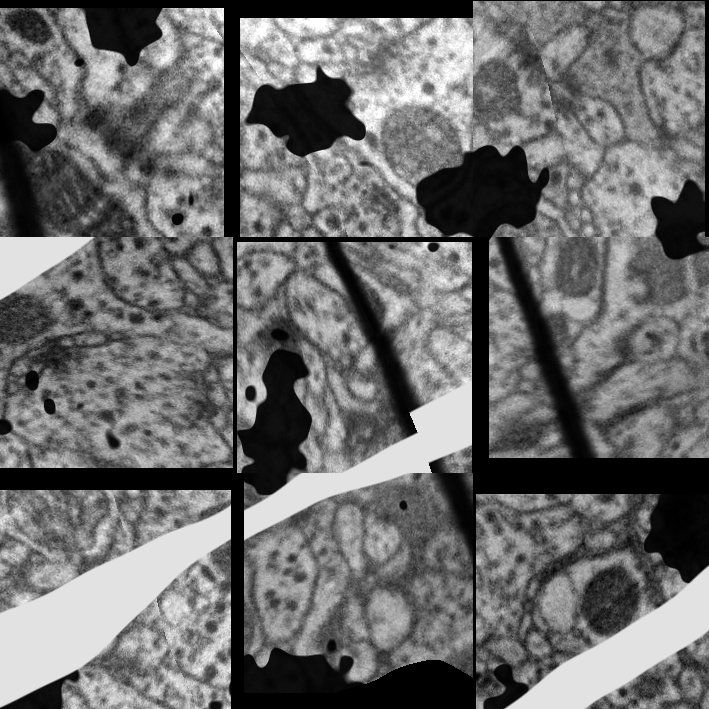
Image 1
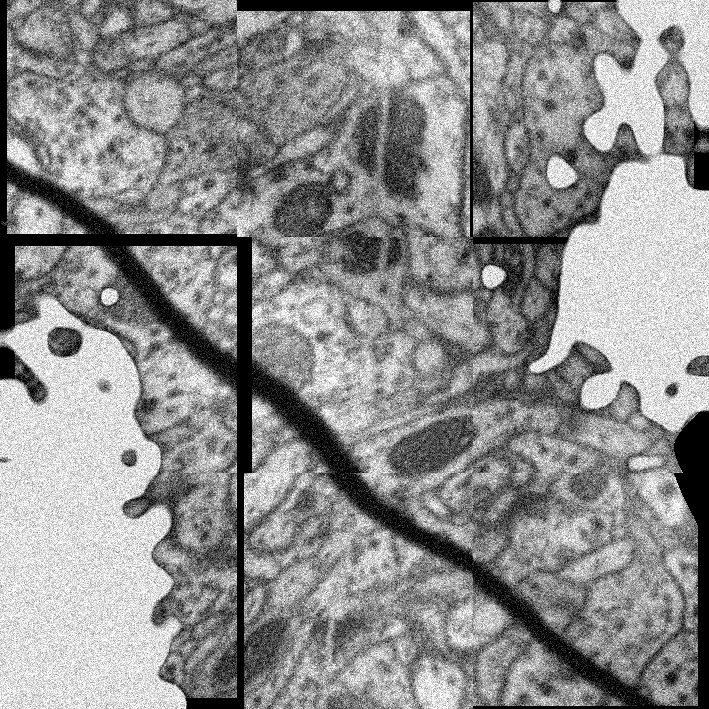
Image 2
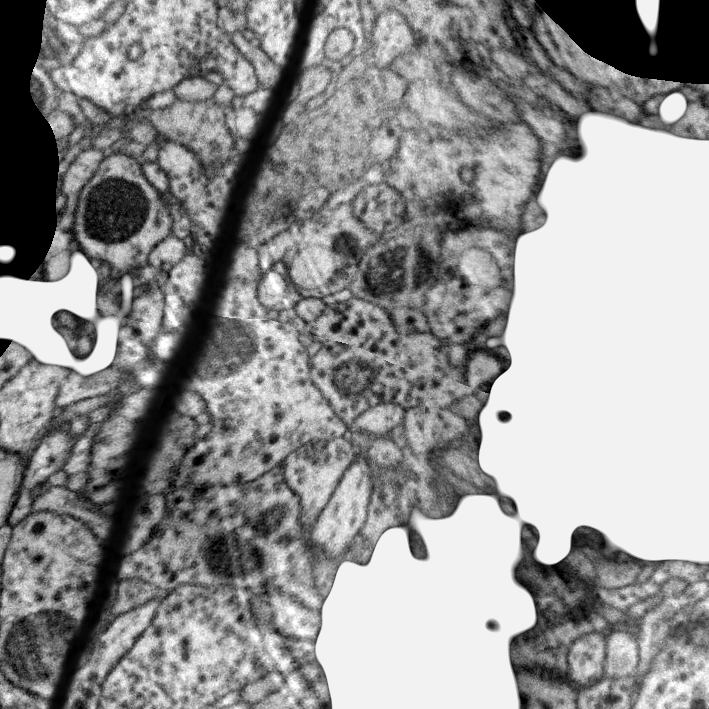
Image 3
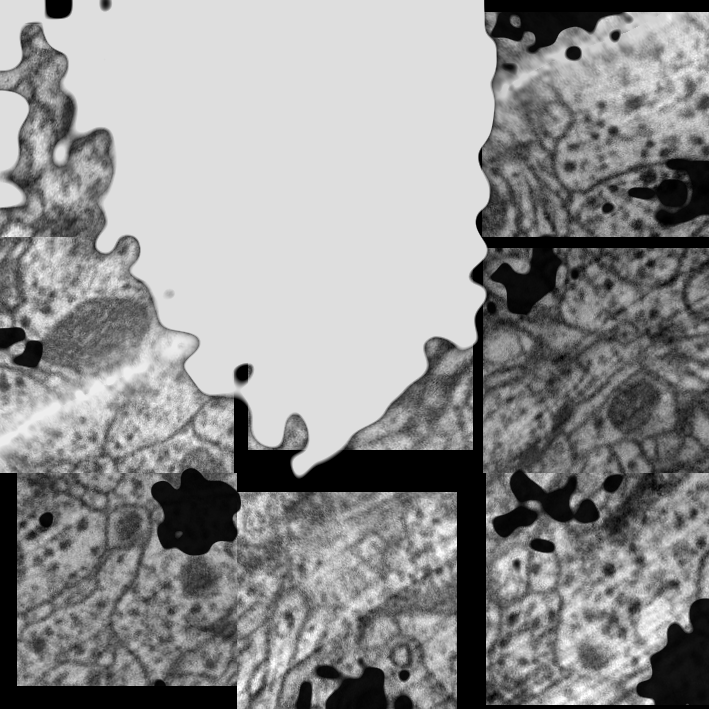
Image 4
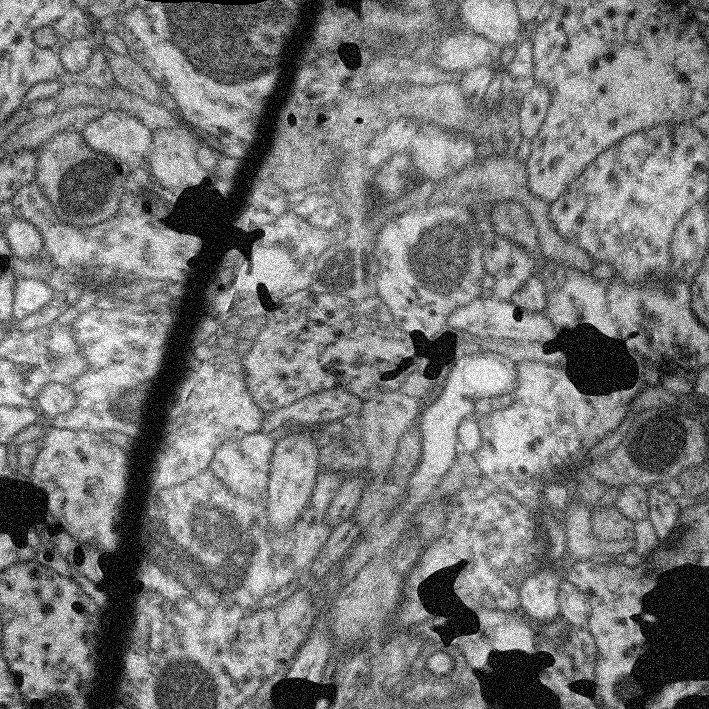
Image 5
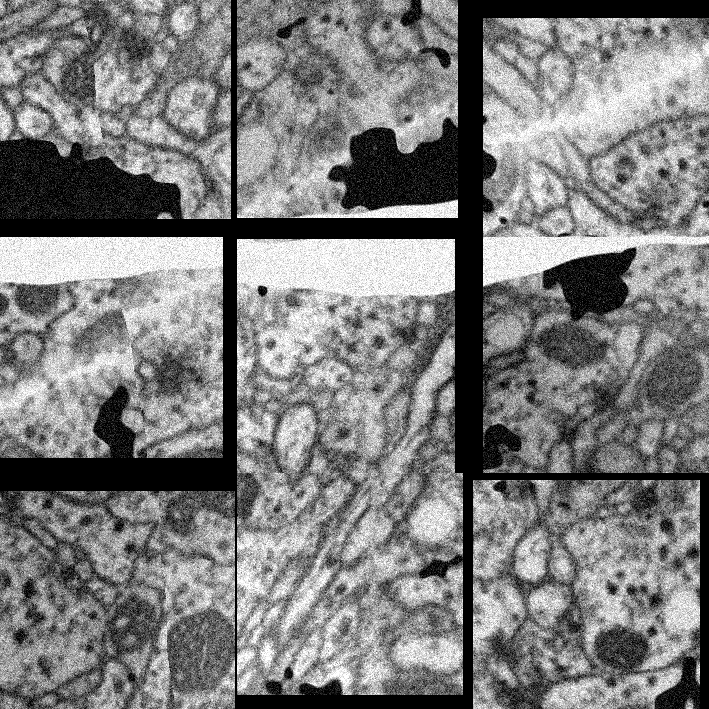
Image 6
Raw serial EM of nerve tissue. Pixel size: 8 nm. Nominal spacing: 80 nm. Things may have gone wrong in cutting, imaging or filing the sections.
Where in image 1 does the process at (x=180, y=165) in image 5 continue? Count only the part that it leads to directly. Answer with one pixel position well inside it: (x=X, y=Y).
(x=654, y=28)

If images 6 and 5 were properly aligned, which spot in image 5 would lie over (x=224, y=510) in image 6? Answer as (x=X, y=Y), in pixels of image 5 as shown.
(x=203, y=532)

